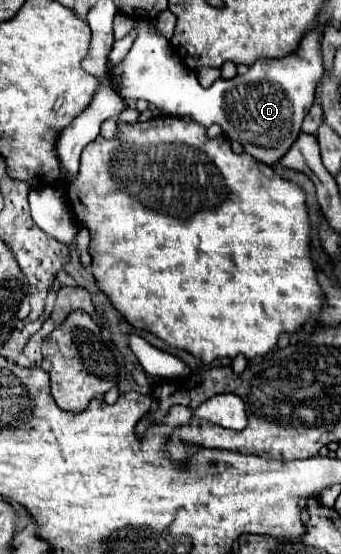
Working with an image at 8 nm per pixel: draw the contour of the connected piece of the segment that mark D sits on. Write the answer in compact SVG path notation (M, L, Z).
M135 21L135 29L137 29L137 37L131 47L131 53L127 53L127 57L125 57L127 61L123 59L123 63L119 67L113 67L113 87L121 97L145 99L145 101L153 103L165 115L189 117L191 121L195 121L203 127L217 123L217 125L221 125L223 133L231 141L239 141L247 153L251 153L255 159L259 159L267 165L275 165L289 151L289 147L301 133L303 117L305 117L307 109L311 109L313 99L315 99L315 89L323 77L323 63L319 57L319 41L321 41L323 29L319 29L319 33L311 33L311 37L307 37L307 41L303 41L303 45L299 45L299 53L291 53L283 59L257 59L245 75L237 75L229 81L217 79L211 87L199 85L195 71L191 71L191 69L187 69L187 65L183 65L181 57L173 51L173 47L165 39L165 35L159 33L151 23Z

